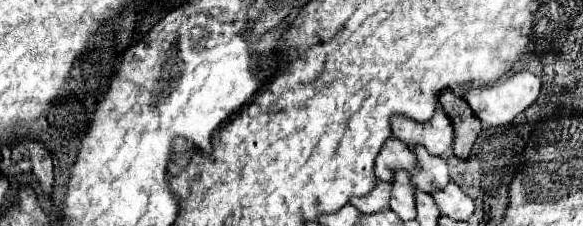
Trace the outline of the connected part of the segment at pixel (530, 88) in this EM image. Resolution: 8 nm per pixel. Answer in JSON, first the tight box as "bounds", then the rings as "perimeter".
{"bounds":[464,73,540,125],"perimeter":[[[530,73],[510,75],[488,87],[470,89],[464,93],[474,115],[488,125],[506,125],[540,95],[540,79]]]}

